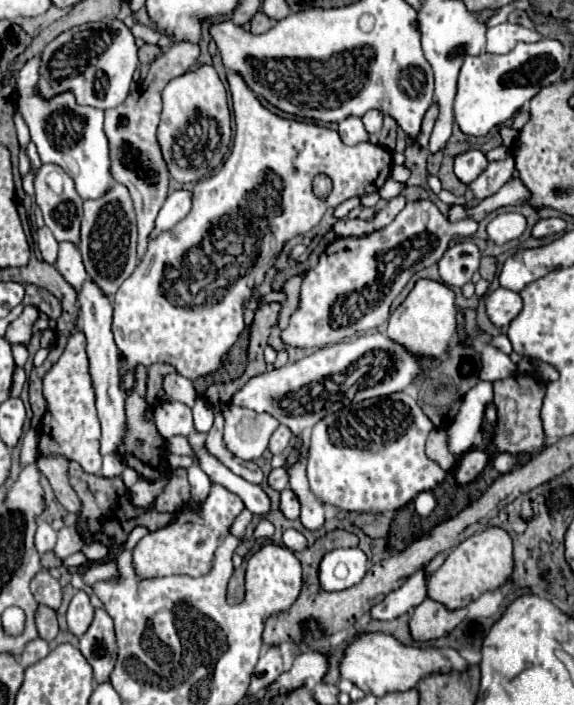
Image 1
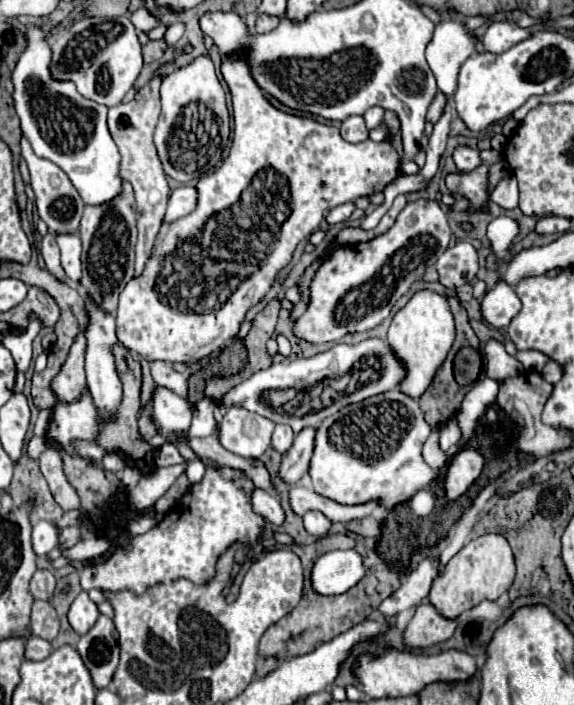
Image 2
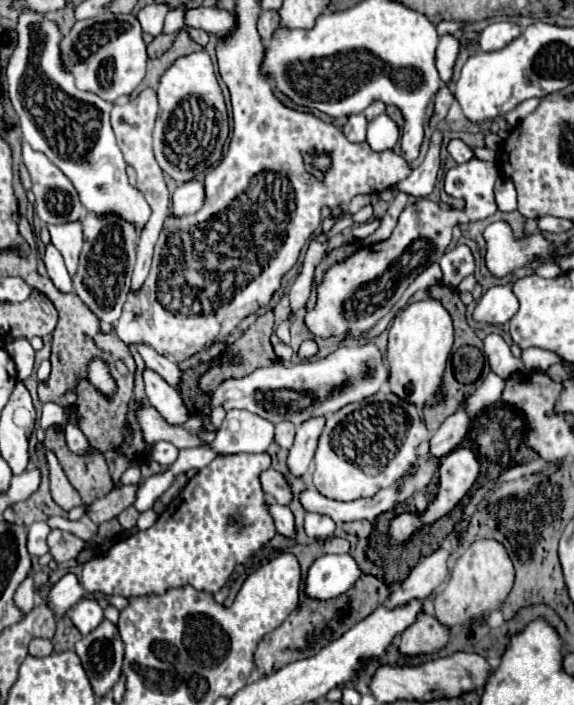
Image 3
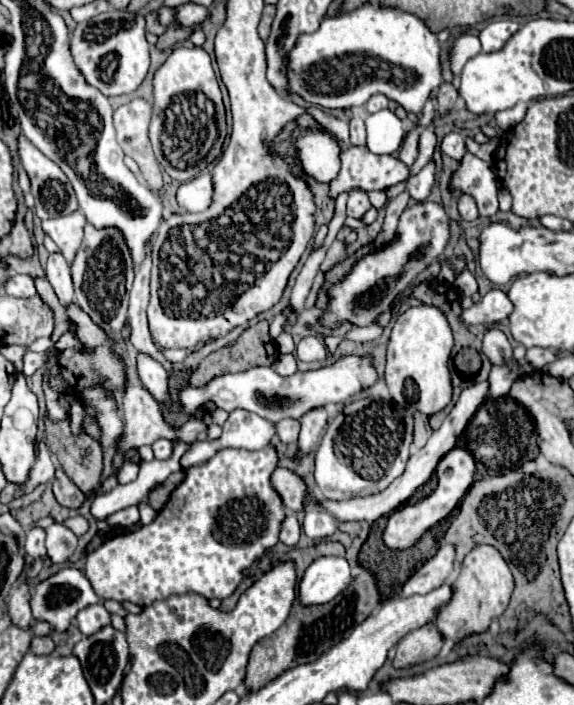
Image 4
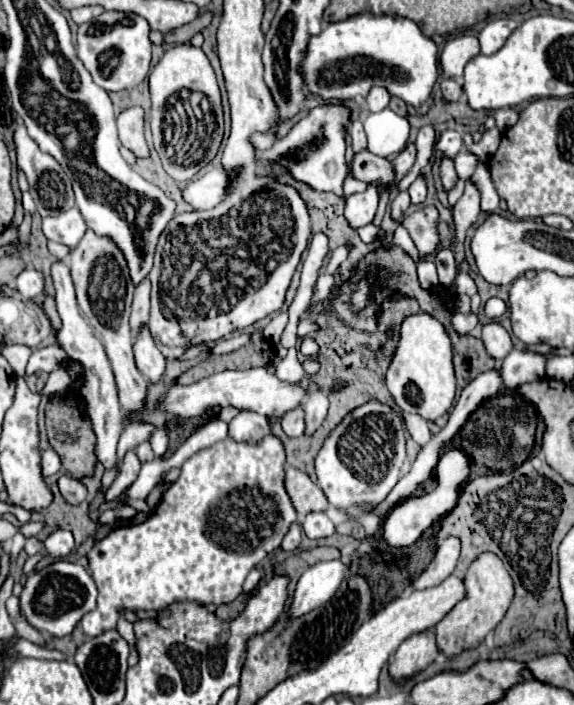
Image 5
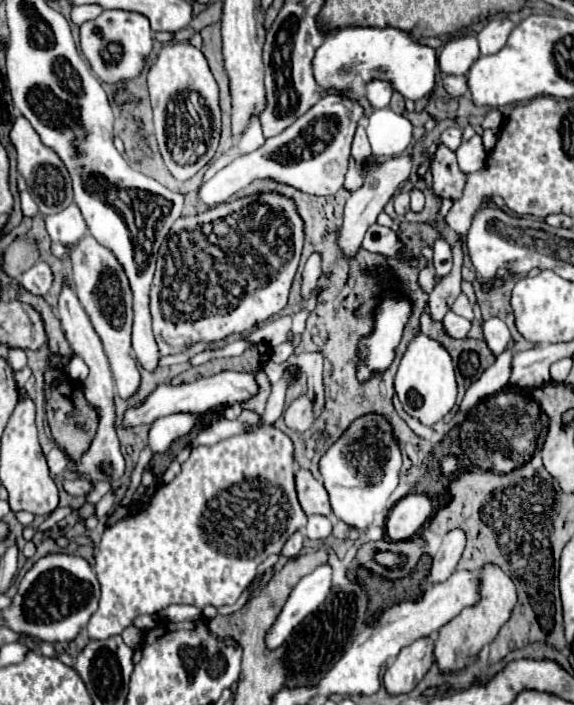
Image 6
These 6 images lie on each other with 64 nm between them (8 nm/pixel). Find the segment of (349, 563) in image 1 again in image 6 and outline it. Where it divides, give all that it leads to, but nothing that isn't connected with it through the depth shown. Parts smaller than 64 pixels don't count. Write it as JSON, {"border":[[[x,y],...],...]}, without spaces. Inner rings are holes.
{"border":[[[322,564],[314,572],[306,574],[292,590],[288,602],[284,604],[280,616],[276,618],[272,630],[266,634],[266,648],[278,648],[290,632],[308,616],[312,614],[328,596],[332,588],[332,566]]]}

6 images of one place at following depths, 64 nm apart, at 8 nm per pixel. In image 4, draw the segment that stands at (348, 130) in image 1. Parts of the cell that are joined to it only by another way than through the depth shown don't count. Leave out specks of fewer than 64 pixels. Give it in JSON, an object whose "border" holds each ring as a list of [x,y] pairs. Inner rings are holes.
{"border":[[[354,116],[350,120],[350,142],[354,146],[366,144],[366,130],[364,130],[364,118],[362,116]]]}

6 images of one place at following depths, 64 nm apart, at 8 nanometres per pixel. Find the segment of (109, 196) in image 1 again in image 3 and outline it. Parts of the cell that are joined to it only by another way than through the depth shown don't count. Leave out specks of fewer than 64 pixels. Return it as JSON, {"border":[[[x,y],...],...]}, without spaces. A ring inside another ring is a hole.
{"border":[[[86,212],[86,216],[82,218],[82,232],[84,248],[80,254],[78,272],[74,276],[74,292],[102,322],[102,326],[112,326],[118,322],[126,292],[130,290],[138,232],[124,218],[98,218],[98,214],[90,212]]]}

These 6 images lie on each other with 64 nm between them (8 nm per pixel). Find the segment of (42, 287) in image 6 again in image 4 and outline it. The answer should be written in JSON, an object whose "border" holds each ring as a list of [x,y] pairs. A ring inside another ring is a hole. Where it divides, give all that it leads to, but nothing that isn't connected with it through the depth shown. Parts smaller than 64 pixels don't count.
{"border":[[[14,274],[6,280],[4,292],[14,298],[32,298],[32,296],[36,296],[34,280],[28,274]]]}

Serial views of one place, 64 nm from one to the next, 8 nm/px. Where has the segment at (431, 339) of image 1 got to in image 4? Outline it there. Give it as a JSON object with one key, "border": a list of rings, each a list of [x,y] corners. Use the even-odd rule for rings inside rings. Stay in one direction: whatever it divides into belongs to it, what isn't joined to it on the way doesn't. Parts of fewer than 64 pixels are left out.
{"border":[[[418,304],[402,312],[394,322],[390,334],[386,362],[386,384],[394,402],[426,416],[440,412],[452,398],[452,384],[448,372],[450,354],[452,330],[440,308],[430,304]]]}

